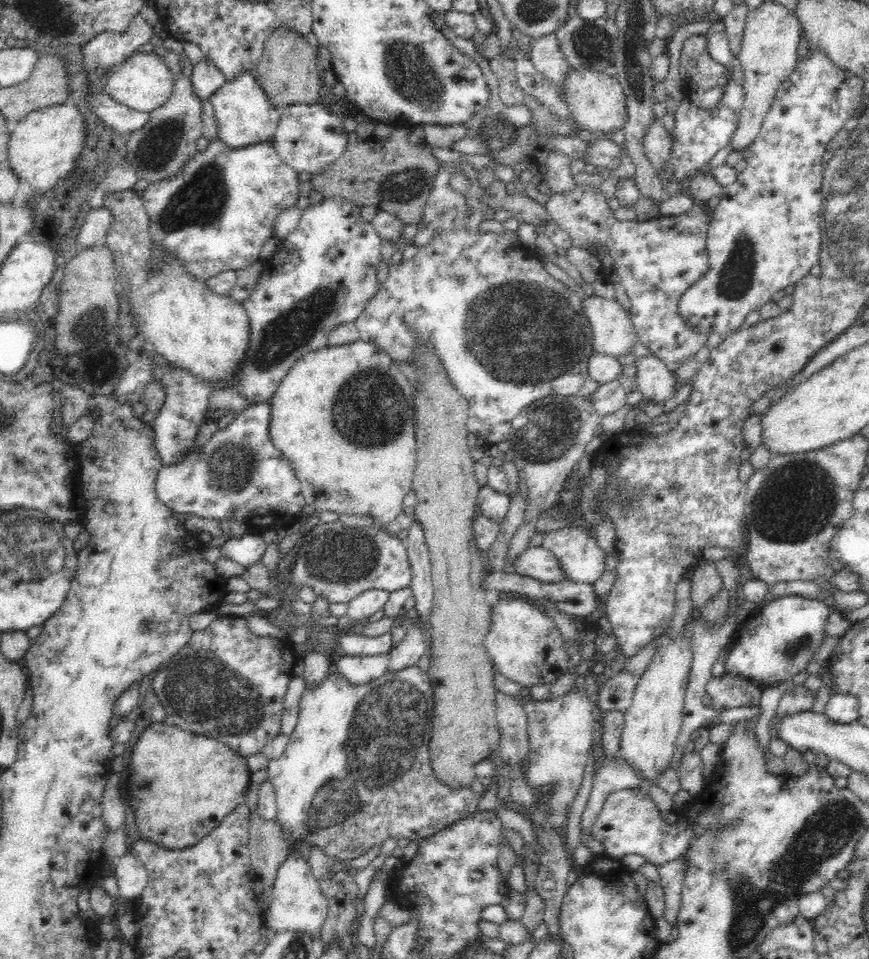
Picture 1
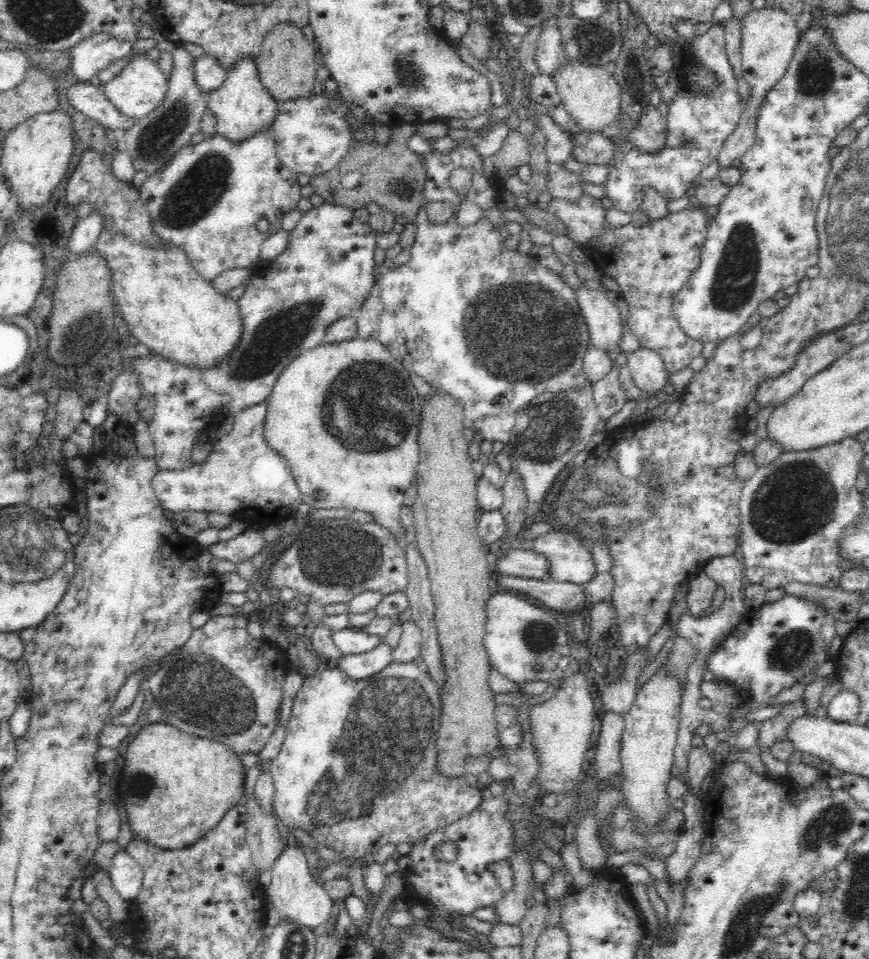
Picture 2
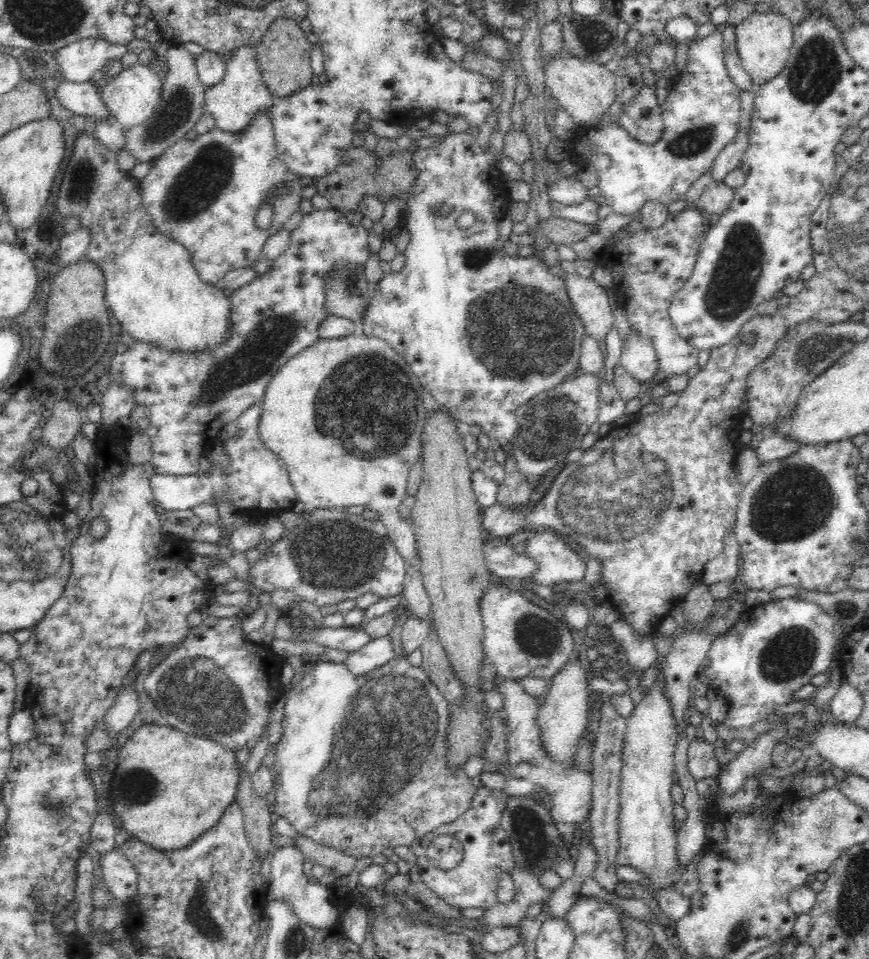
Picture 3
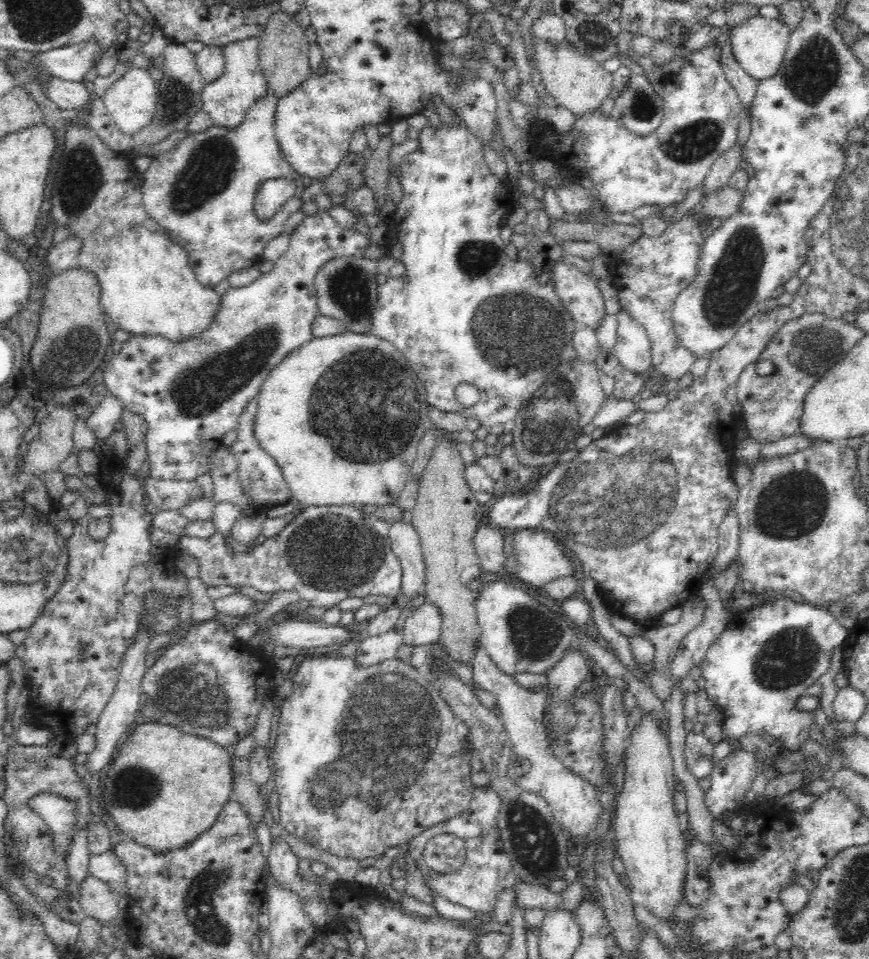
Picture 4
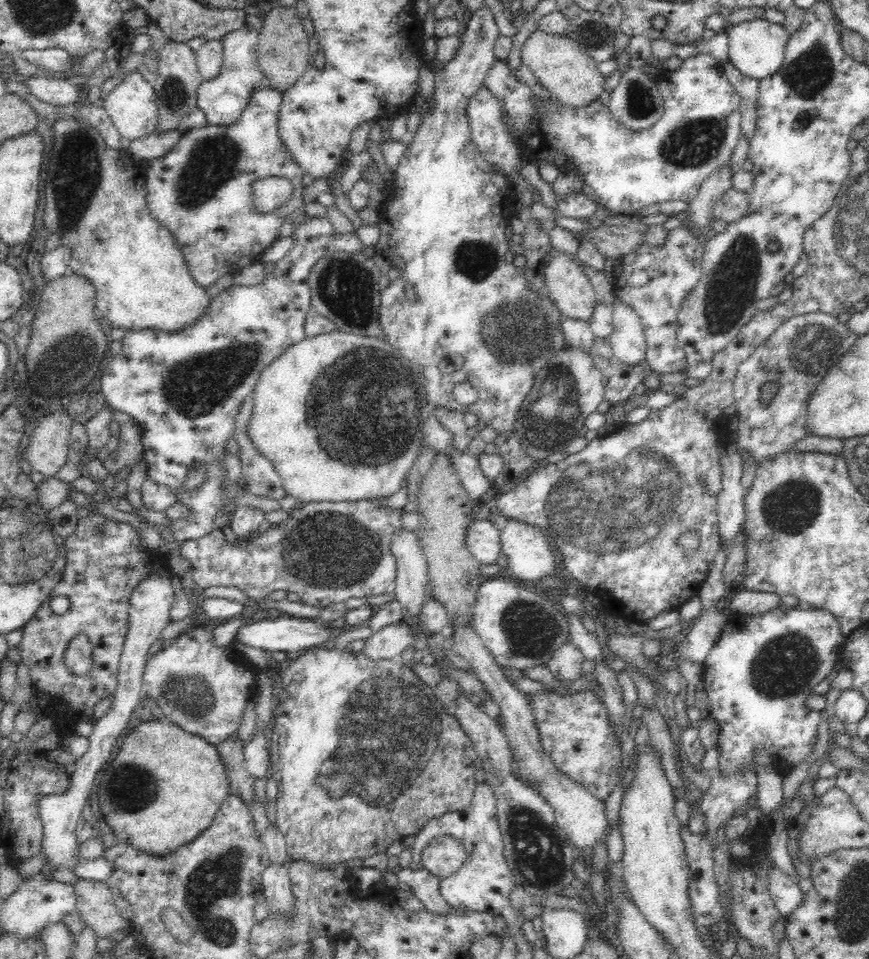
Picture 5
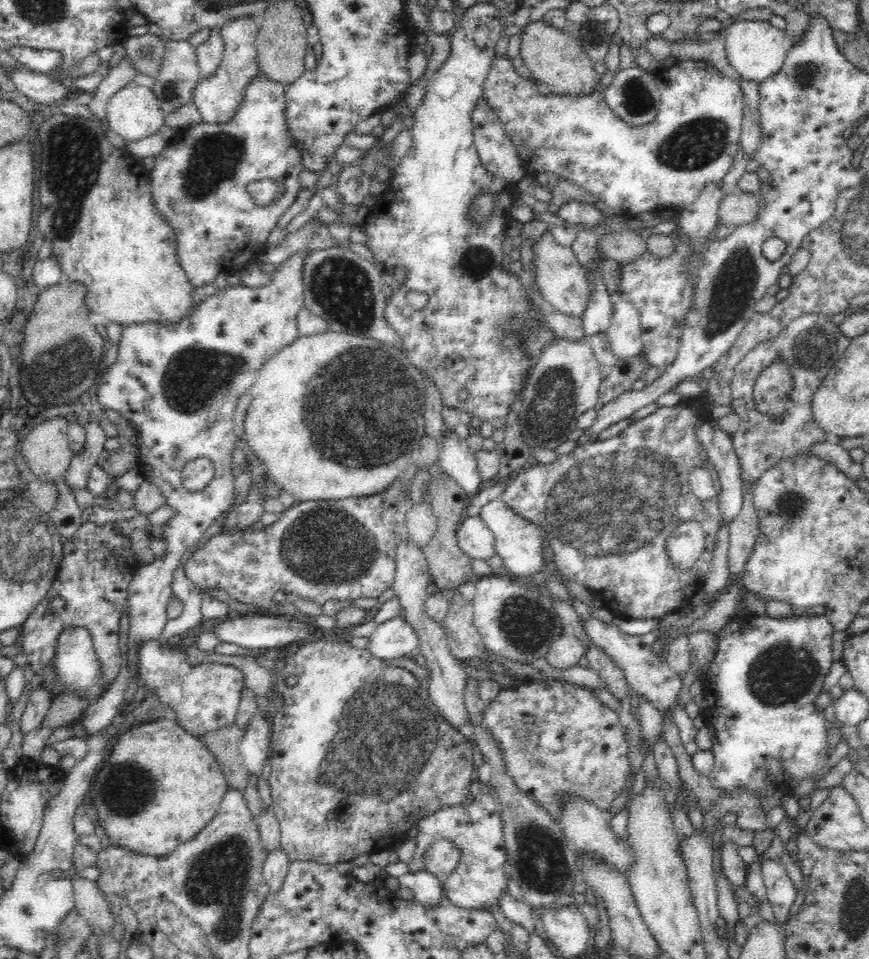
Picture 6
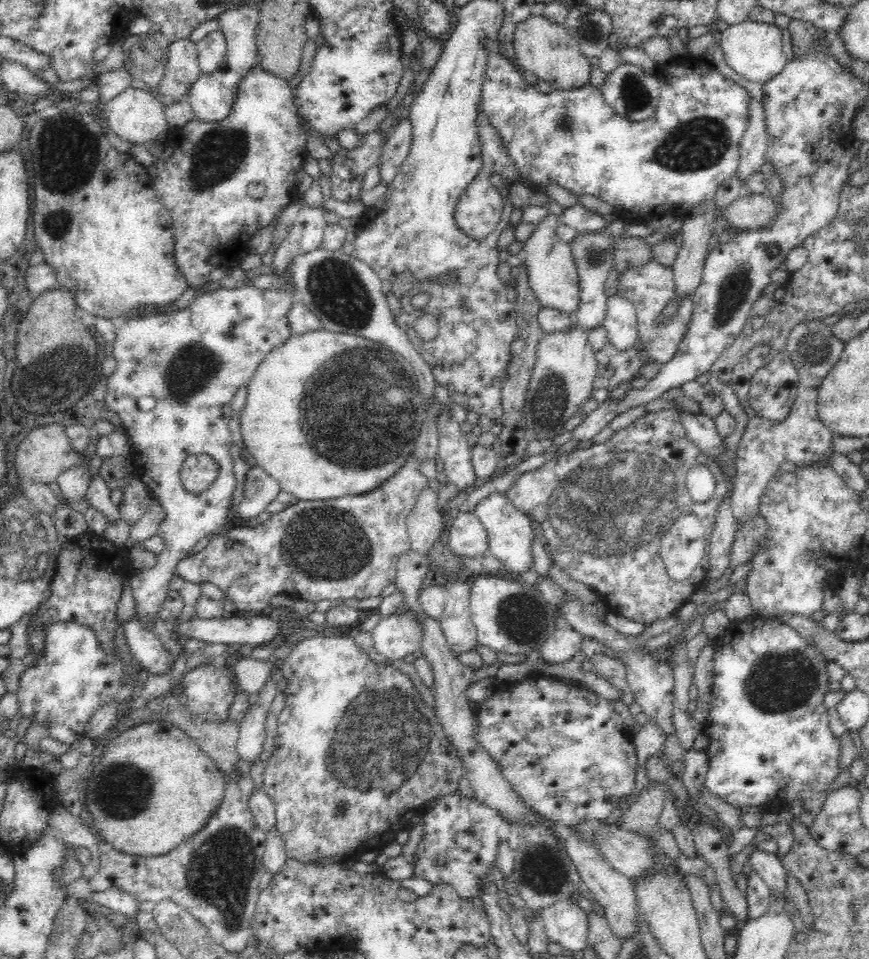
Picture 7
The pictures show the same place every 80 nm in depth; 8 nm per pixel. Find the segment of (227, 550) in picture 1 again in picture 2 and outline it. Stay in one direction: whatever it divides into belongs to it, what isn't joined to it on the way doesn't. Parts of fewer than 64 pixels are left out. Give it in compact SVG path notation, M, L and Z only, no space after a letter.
M246 527L240 534L228 542L220 544L201 546L201 551L207 550L212 558L229 560L230 562L240 562L240 560L251 560L252 556L261 553L267 546L260 531Z

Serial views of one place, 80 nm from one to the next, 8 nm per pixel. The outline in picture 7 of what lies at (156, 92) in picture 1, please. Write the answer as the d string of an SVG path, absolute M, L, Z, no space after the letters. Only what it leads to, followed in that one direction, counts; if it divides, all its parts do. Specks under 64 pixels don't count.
M131 86L104 105L105 117L110 131L132 145L154 142L170 131L171 128L165 117L165 108L166 105L146 89Z

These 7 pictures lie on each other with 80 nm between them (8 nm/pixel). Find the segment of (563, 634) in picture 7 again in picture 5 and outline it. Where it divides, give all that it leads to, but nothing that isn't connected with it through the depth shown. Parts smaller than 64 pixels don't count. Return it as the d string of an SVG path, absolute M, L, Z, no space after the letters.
M570 640L562 642L552 658L546 662L548 669L552 671L554 676L562 678L562 680L576 680L580 678L580 664L584 660L581 650Z

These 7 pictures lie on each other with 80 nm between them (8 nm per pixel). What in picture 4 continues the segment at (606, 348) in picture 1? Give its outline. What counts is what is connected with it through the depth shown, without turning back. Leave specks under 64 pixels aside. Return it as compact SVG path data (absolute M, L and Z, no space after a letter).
M563 260L554 264L551 274L548 284L554 287L554 293L570 317L576 323L592 329L598 328L598 322L602 322L606 310L596 280Z

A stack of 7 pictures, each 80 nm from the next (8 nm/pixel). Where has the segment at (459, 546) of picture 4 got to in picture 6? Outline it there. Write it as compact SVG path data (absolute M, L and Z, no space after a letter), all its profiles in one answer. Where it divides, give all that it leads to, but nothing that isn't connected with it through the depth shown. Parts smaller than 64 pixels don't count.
M442 474L440 478L434 477L431 482L427 483L430 486L428 488L428 501L430 501L432 511L436 515L437 530L434 538L422 548L422 552L429 564L432 588L442 591L449 597L452 590L458 590L461 584L468 583L474 574L470 568L471 559L460 551L456 539L456 526L462 522L464 516L467 516L466 512L471 502L471 496L446 474Z

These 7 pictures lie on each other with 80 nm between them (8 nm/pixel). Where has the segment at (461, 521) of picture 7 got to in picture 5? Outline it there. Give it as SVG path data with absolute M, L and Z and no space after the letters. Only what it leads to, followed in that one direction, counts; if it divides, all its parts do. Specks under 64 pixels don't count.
M479 515L468 528L465 548L478 563L493 564L501 552L498 530L487 519Z

